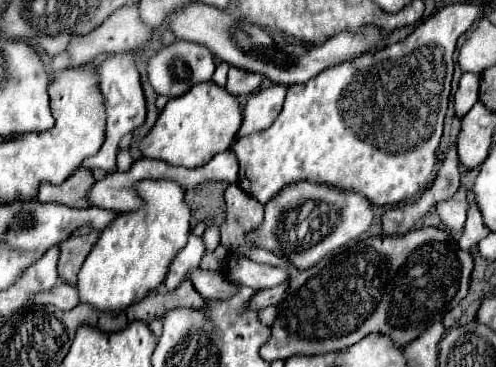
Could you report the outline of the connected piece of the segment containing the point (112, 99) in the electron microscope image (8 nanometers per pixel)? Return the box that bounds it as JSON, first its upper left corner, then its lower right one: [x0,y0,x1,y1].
[84,52,146,172]

